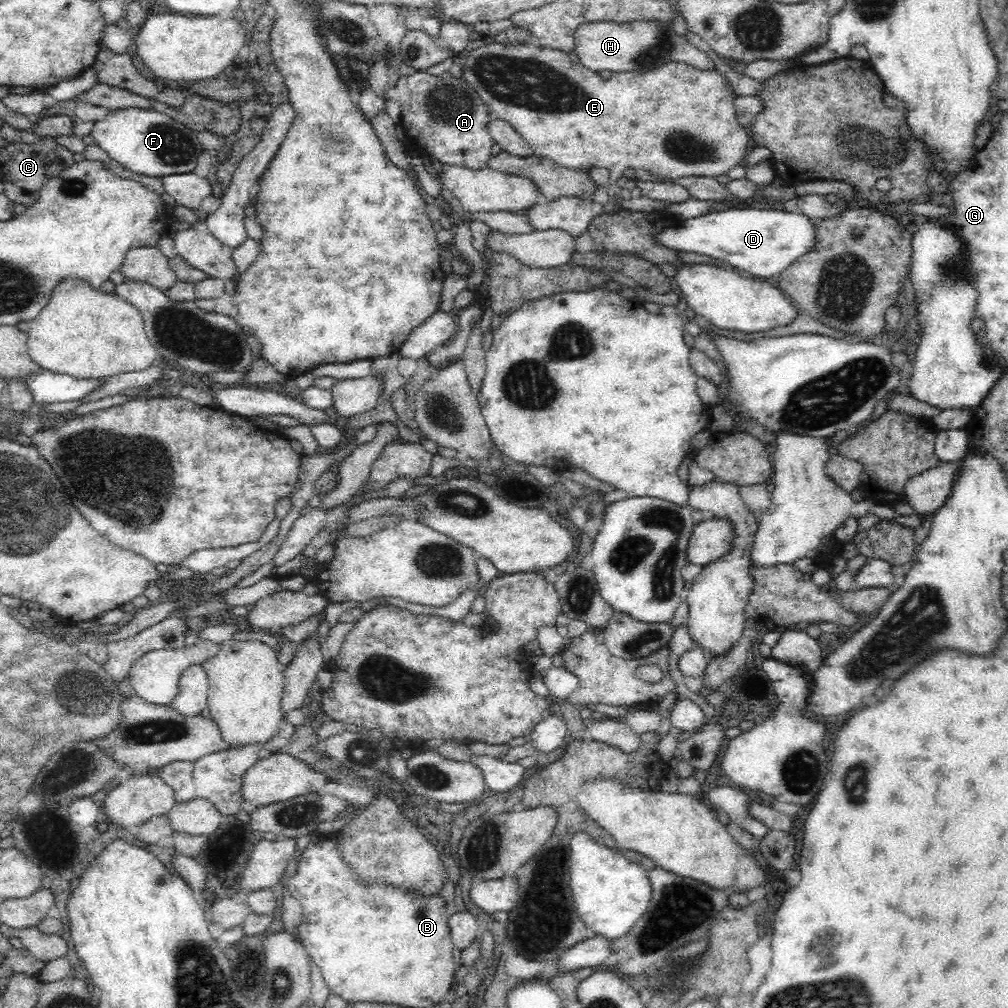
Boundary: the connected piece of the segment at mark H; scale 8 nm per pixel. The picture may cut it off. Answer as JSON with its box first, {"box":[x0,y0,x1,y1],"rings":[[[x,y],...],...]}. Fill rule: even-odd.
{"box":[573,20,715,74],"rings":[[[600,20],[600,22],[580,24],[574,30],[573,51],[585,68],[596,73],[608,70],[645,74],[672,62],[685,63],[706,71],[715,68],[711,58],[694,47],[688,36],[676,33],[671,23],[657,22],[657,20],[632,20],[628,23]]]}

